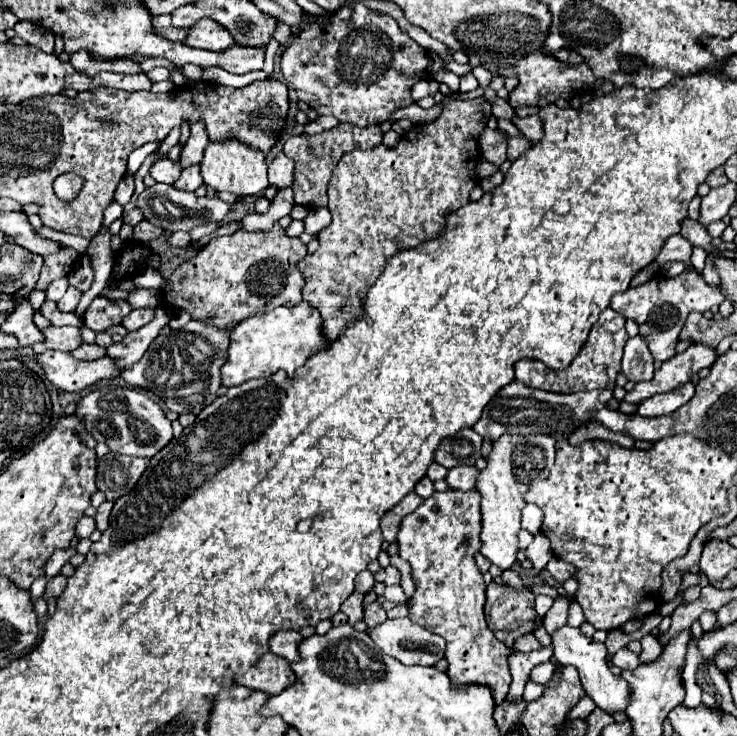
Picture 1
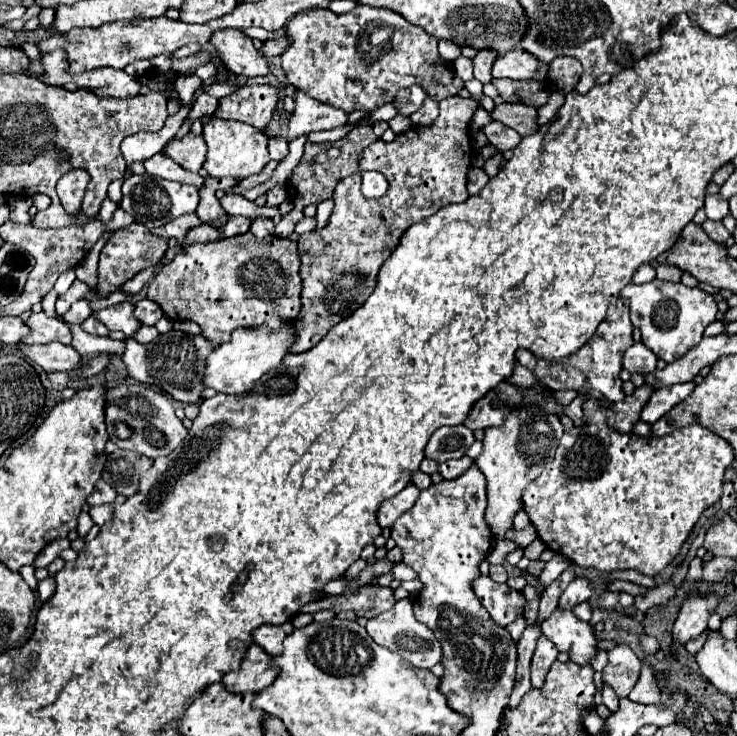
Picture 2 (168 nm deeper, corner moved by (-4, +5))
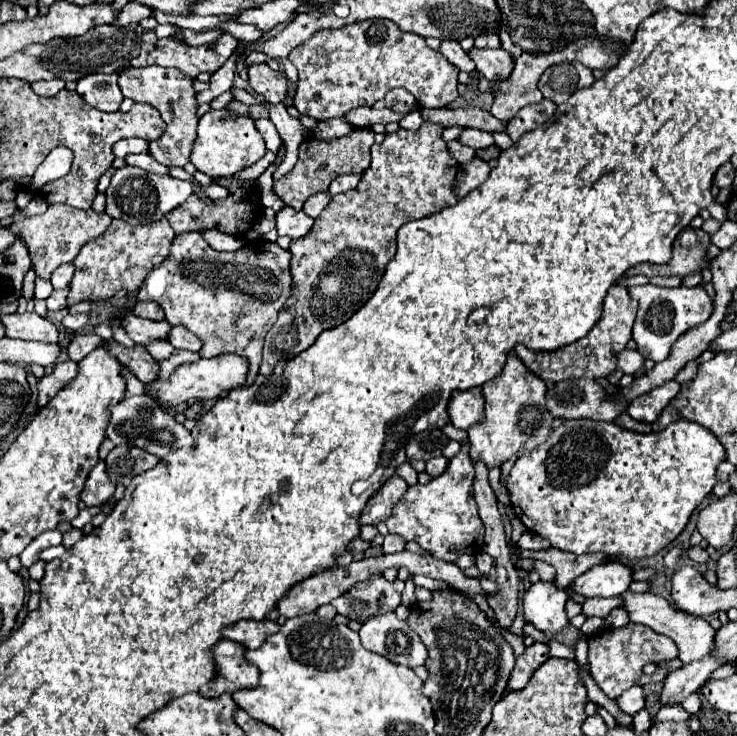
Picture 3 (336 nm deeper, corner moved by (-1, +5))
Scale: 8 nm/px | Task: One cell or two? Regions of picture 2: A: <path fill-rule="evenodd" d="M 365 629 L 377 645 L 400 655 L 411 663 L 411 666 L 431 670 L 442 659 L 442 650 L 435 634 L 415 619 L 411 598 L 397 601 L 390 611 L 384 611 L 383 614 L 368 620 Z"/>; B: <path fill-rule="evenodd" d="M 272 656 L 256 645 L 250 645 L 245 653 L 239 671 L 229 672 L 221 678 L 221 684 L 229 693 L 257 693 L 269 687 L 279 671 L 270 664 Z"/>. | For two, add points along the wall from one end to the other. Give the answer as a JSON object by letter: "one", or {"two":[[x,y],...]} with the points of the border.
{"A":"one","B":"one"}

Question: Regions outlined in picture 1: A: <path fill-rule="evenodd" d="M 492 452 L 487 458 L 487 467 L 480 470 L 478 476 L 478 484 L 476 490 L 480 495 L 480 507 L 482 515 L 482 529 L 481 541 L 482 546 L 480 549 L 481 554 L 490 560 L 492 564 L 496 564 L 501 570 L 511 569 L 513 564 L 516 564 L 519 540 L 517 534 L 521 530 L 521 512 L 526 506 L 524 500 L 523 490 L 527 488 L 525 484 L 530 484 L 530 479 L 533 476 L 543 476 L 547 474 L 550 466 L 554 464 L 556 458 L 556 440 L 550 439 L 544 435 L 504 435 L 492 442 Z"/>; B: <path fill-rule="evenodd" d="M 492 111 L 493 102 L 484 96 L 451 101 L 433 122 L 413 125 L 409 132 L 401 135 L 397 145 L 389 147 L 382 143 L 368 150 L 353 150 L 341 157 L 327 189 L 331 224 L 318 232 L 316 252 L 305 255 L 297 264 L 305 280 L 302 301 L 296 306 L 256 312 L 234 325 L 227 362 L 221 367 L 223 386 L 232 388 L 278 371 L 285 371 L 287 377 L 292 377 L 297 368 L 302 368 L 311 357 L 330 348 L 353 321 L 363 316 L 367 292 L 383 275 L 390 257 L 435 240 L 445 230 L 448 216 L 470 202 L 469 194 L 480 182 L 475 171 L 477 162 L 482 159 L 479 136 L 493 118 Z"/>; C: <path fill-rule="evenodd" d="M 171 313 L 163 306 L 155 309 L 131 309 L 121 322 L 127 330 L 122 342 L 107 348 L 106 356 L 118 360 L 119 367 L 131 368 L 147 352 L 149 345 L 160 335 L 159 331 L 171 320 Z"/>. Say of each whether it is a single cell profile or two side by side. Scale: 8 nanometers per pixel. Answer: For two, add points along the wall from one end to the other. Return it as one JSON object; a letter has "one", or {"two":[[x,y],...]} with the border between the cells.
{"A":"one","B":{"two":[[302,300],[308,301],[318,310],[322,317],[322,332],[331,343]]},"C":{"two":[[154,309],[153,317],[146,324],[127,333]]}}

